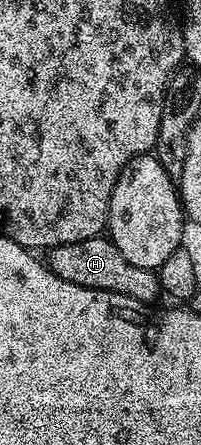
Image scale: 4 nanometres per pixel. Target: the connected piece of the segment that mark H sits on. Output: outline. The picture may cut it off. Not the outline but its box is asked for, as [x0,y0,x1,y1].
[48,235,163,303]

